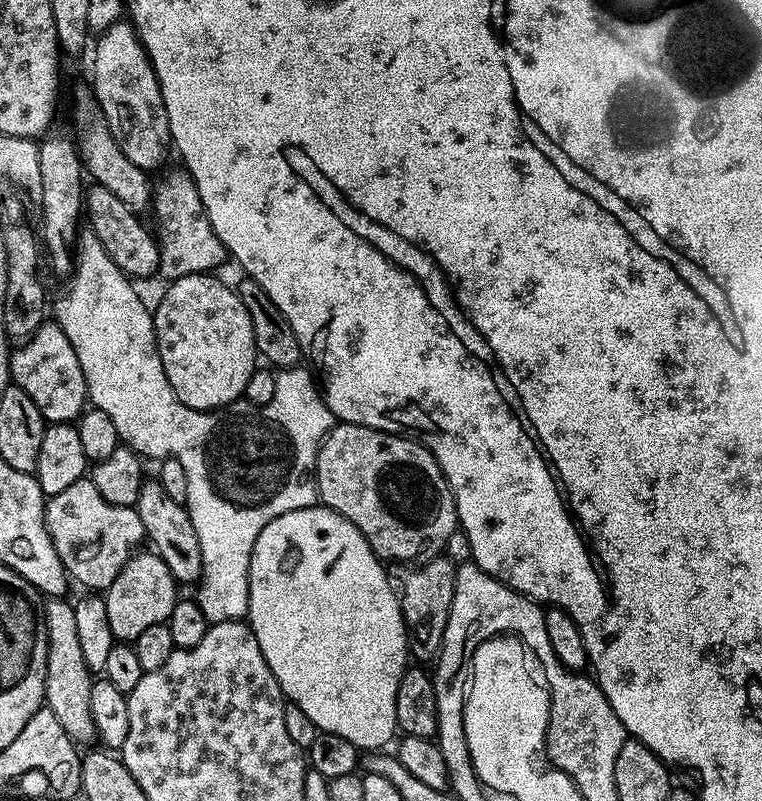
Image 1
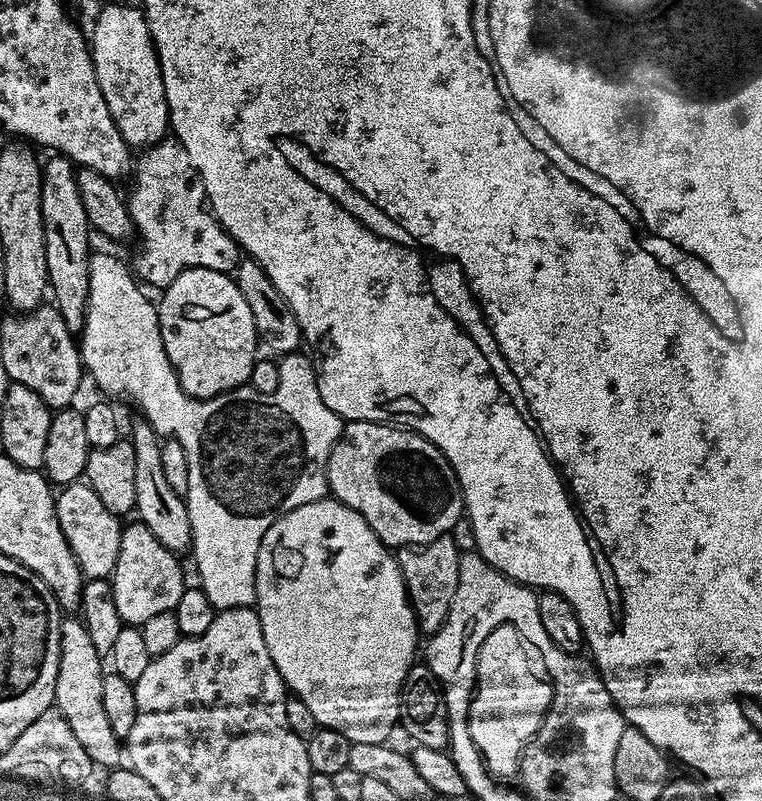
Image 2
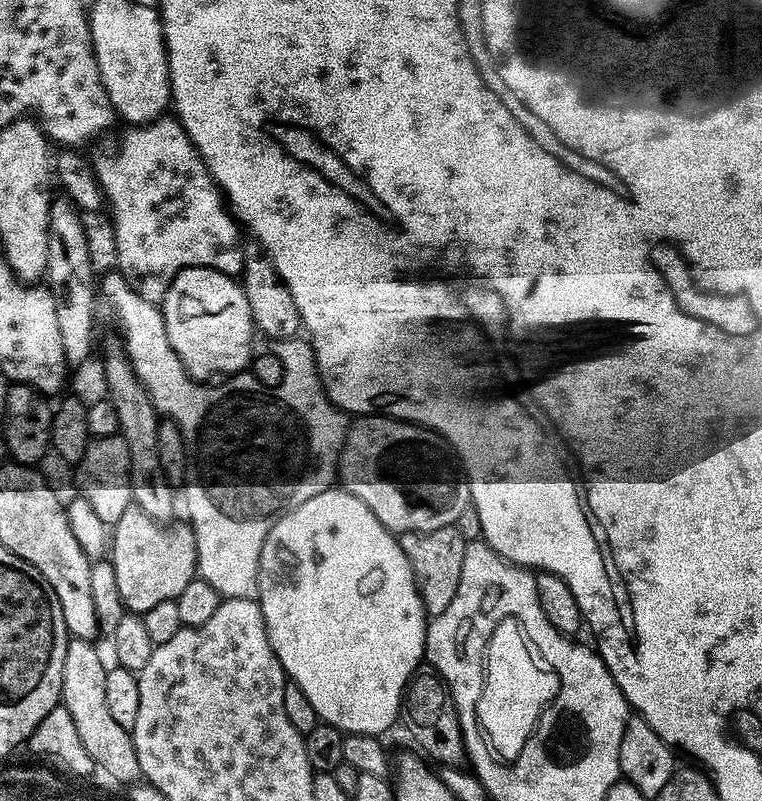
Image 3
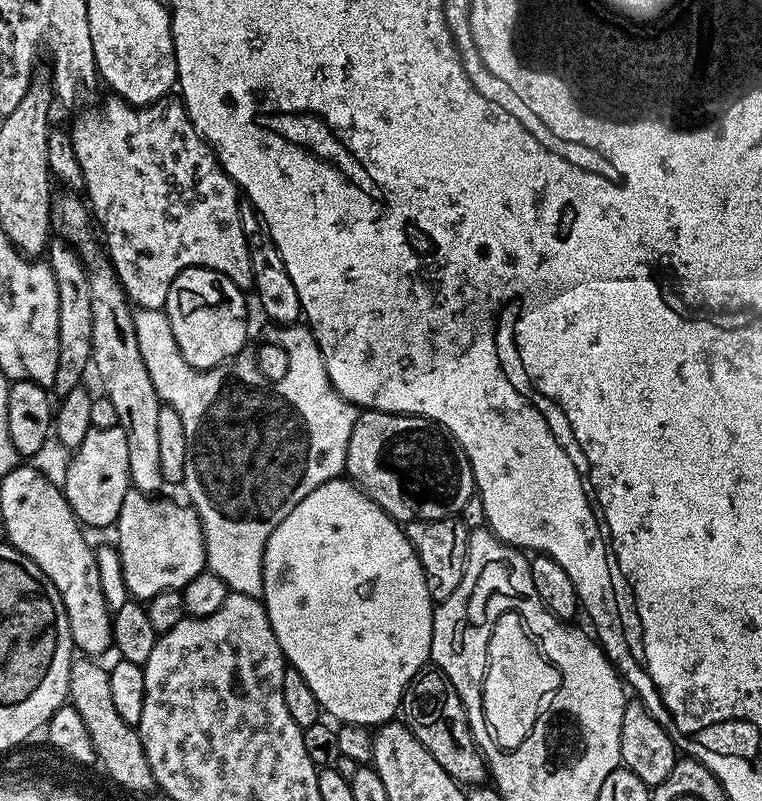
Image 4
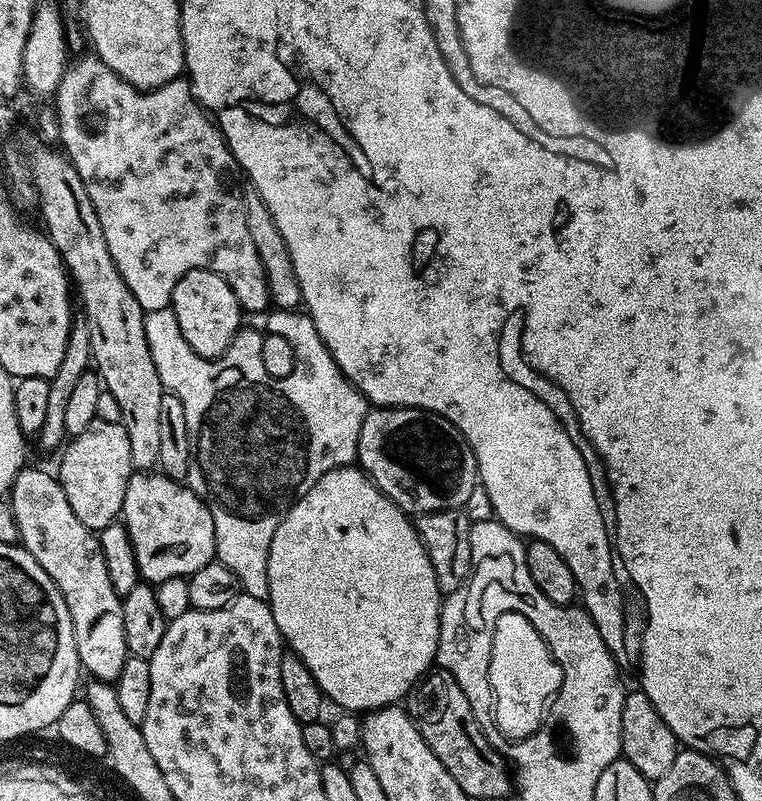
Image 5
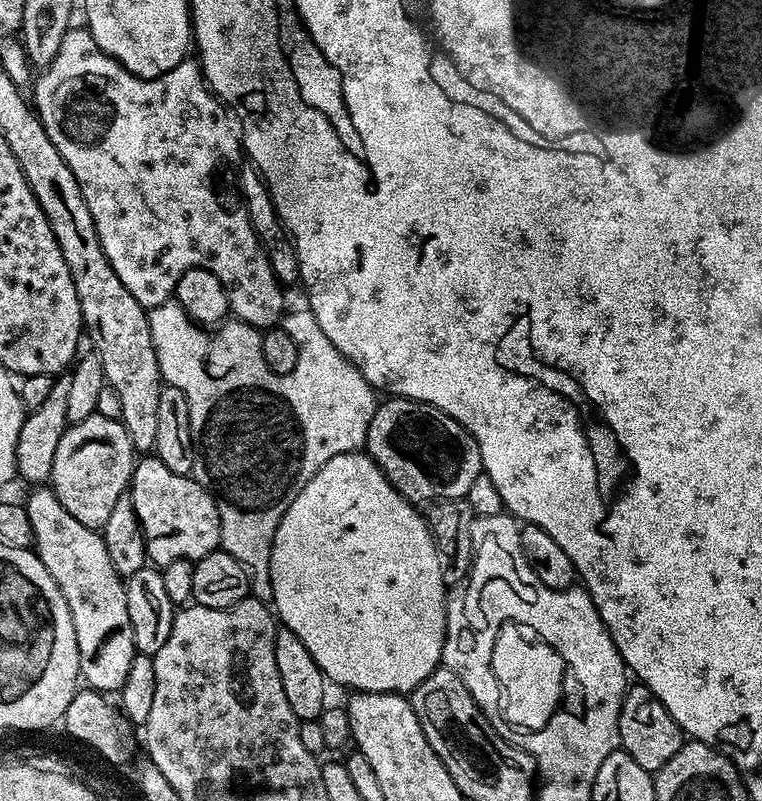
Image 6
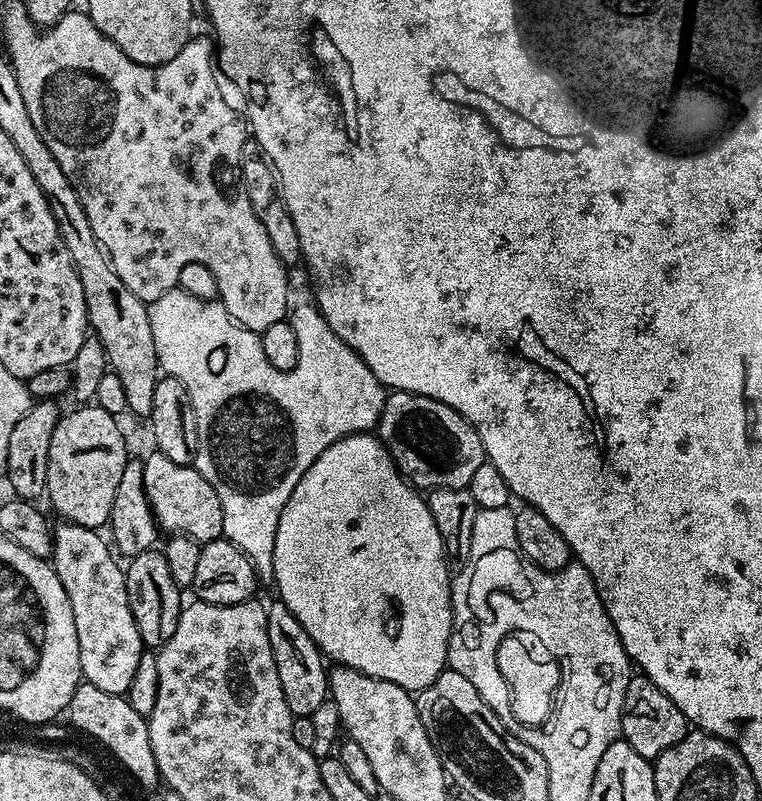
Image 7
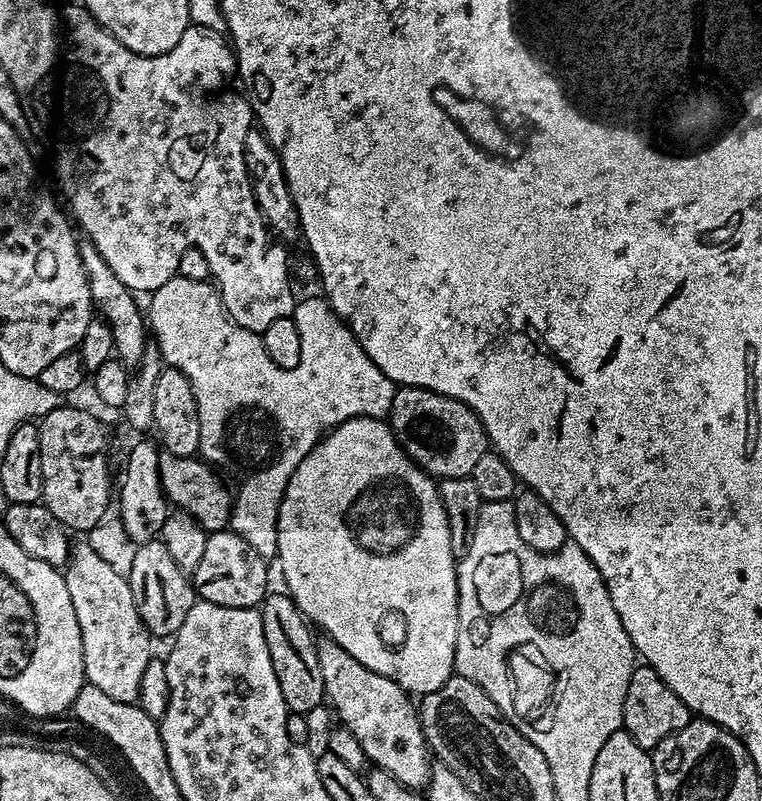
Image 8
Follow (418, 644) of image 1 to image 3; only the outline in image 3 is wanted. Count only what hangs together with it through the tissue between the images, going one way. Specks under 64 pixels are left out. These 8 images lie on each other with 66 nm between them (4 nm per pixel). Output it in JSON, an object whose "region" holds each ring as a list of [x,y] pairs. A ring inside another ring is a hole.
{"region":[[[455,524],[429,532],[402,532],[398,539],[412,567],[425,613],[429,617],[442,614],[442,610],[454,602],[454,593],[458,591],[458,582],[462,578],[462,558],[466,554],[468,541],[462,538]]]}

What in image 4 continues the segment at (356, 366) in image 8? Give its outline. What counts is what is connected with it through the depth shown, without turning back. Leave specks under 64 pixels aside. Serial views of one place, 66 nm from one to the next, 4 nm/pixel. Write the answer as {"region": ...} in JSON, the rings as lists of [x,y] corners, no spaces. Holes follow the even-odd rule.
{"region":[[[142,308],[135,317],[138,350],[142,350],[142,362],[146,362],[150,382],[154,382],[154,390],[161,401],[178,410],[178,418],[182,418],[182,427],[186,429],[188,471],[182,488],[188,491],[187,499],[200,515],[207,571],[214,573],[229,592],[263,597],[264,547],[270,534],[274,534],[278,522],[282,522],[310,490],[318,490],[318,486],[337,479],[345,471],[346,450],[350,446],[358,409],[332,388],[324,356],[307,325],[264,323],[259,341],[282,346],[289,359],[285,377],[273,386],[262,378],[251,351],[242,351],[217,368],[195,368],[182,358],[164,311]]]}

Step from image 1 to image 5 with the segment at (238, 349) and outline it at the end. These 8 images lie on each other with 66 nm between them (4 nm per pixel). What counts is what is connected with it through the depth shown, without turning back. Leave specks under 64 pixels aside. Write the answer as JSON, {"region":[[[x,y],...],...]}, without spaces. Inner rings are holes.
{"region":[[[192,268],[178,278],[172,291],[170,307],[174,318],[178,318],[178,330],[182,334],[182,338],[186,338],[190,350],[194,350],[196,356],[207,360],[215,360],[217,356],[226,351],[229,342],[236,337],[236,333],[242,327],[242,321],[240,321],[242,309],[238,298],[234,298],[234,290],[230,290],[228,283],[208,268]]]}

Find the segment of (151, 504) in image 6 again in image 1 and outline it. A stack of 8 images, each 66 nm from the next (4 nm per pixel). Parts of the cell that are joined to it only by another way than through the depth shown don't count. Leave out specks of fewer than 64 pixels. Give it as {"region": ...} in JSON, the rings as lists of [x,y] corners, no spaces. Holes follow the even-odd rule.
{"region":[[[142,551],[130,556],[113,584],[103,593],[110,630],[120,642],[135,641],[136,636],[146,630],[146,626],[167,622],[178,599],[178,585],[170,574],[170,566],[166,566],[166,562],[162,562],[155,551]]]}

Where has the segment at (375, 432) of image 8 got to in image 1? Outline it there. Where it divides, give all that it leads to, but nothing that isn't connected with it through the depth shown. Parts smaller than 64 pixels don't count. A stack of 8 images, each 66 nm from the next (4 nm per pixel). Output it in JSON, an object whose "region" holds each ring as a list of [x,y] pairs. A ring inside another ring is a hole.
{"region":[[[313,506],[302,510],[290,510],[290,514],[282,514],[274,518],[258,534],[256,545],[250,558],[250,598],[248,599],[247,623],[250,625],[252,633],[258,638],[258,646],[262,646],[262,654],[274,674],[278,678],[280,689],[284,691],[285,697],[291,703],[297,704],[314,722],[314,726],[321,732],[339,734],[341,738],[346,738],[346,742],[354,742],[354,746],[361,750],[380,750],[383,744],[393,743],[392,735],[397,735],[398,725],[396,722],[396,695],[400,680],[404,676],[404,669],[410,664],[410,645],[408,643],[408,627],[404,625],[404,611],[400,608],[400,596],[392,589],[392,584],[388,581],[388,572],[384,568],[380,557],[374,554],[370,542],[342,514],[323,506]]]}

